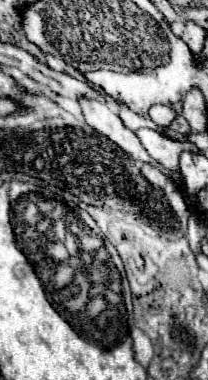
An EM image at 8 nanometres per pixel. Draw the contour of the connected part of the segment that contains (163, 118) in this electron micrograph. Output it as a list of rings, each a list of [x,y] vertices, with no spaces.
[[[152,105],[150,107],[150,119],[156,123],[156,125],[162,125],[162,127],[168,127],[172,121],[174,121],[176,113],[172,111],[172,107],[168,105]]]

